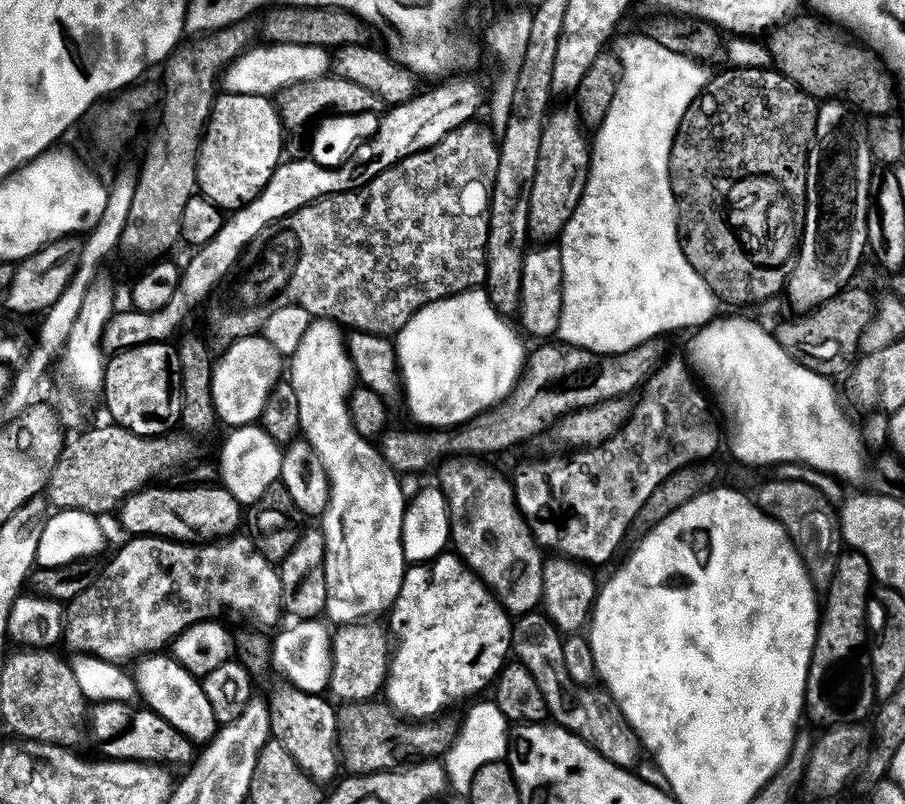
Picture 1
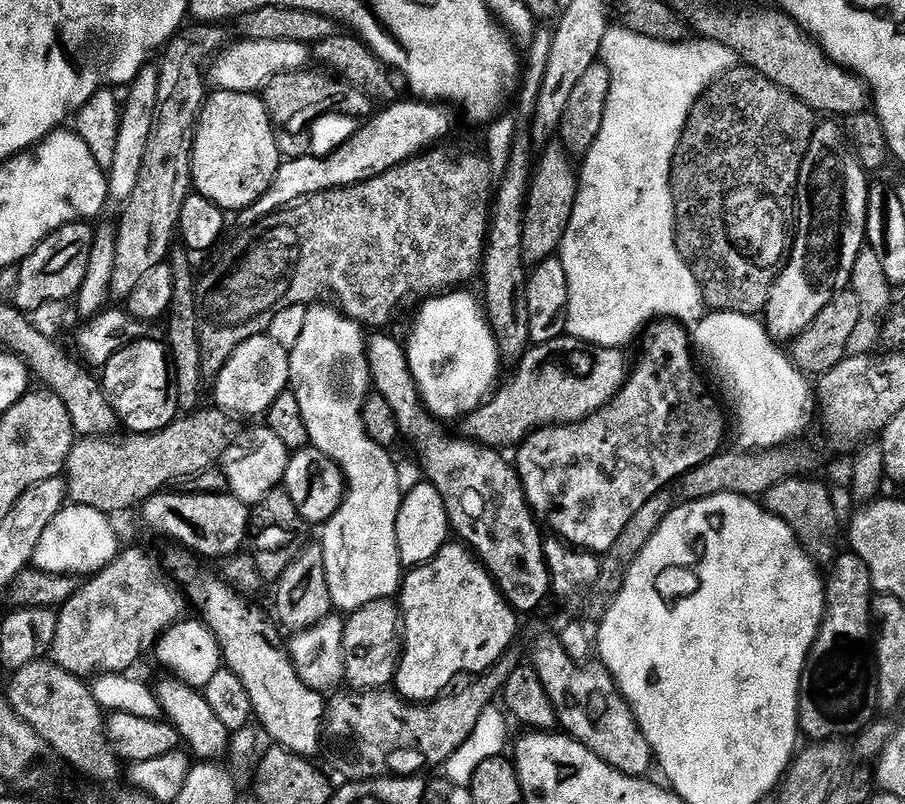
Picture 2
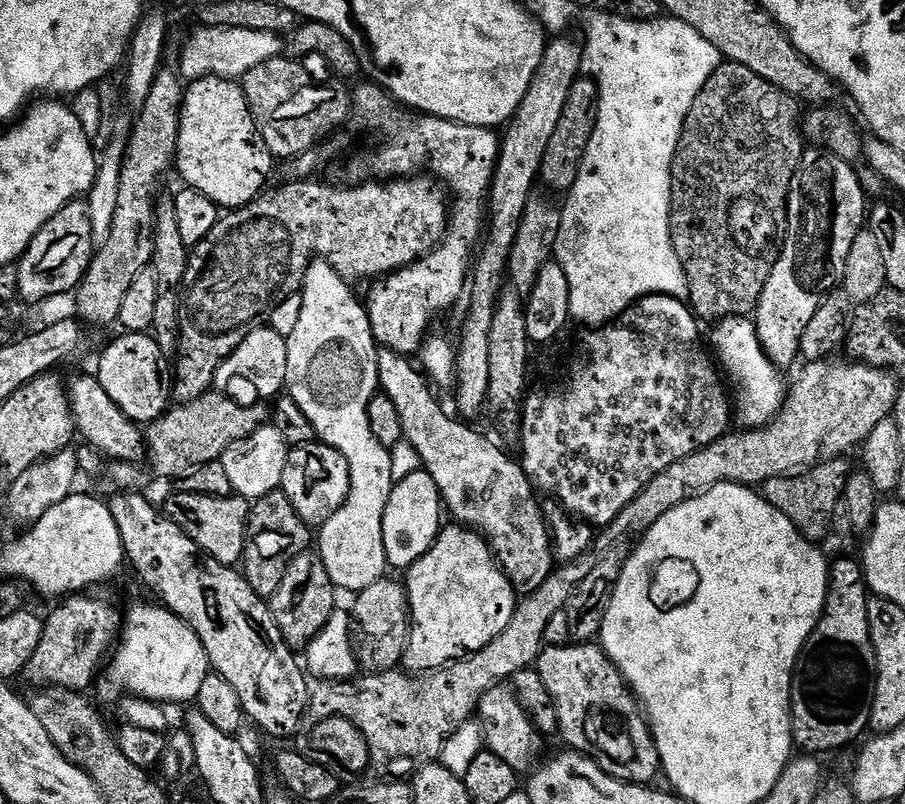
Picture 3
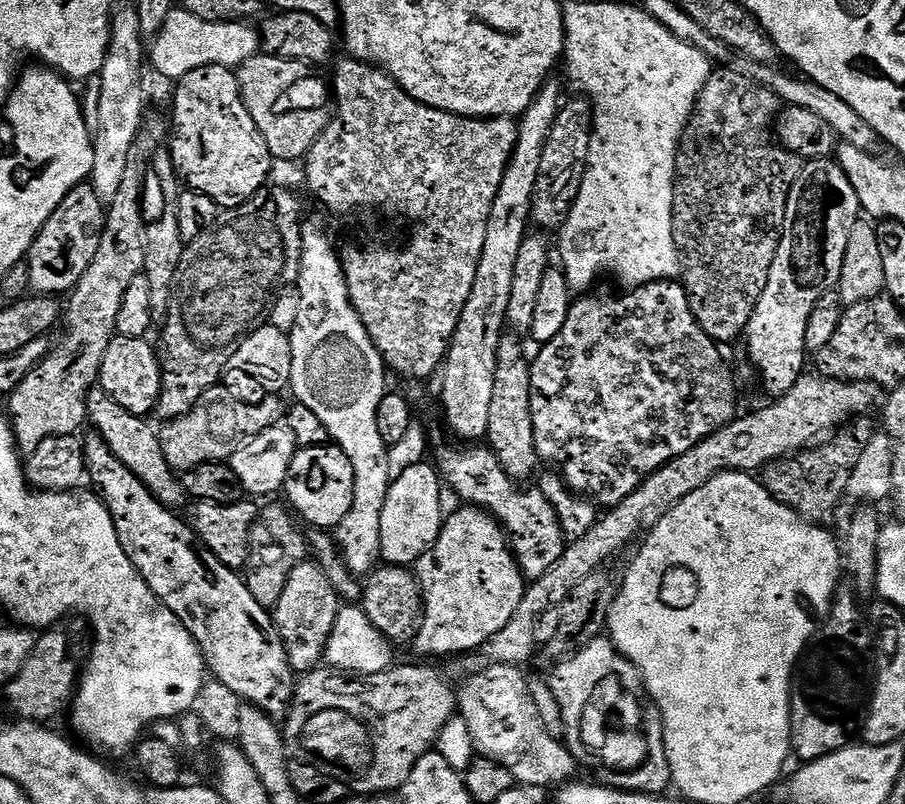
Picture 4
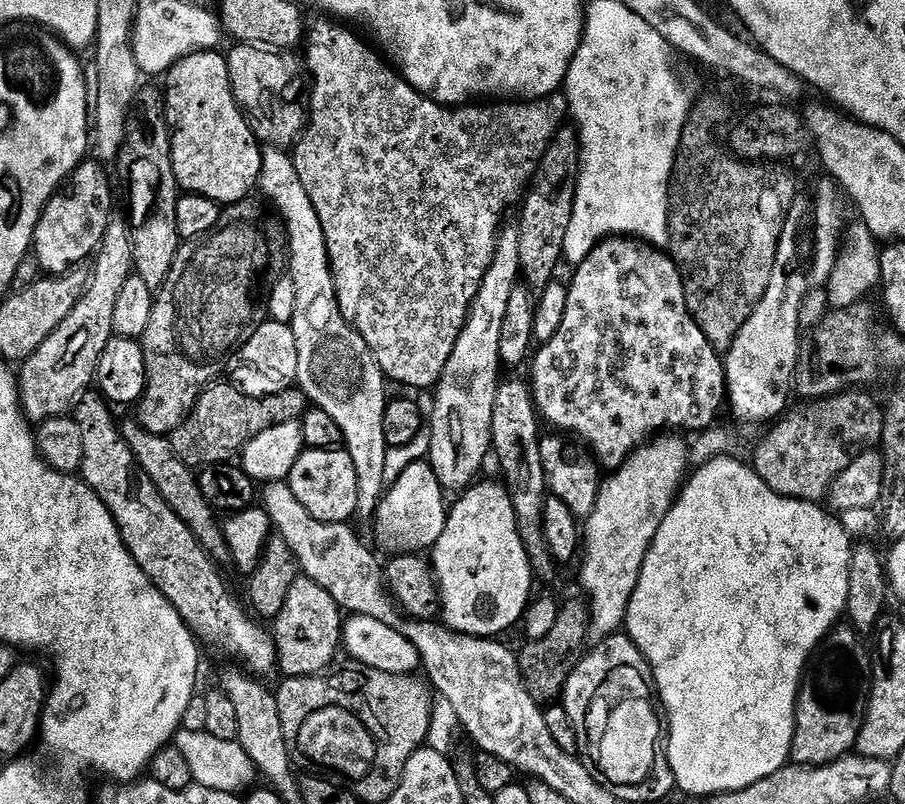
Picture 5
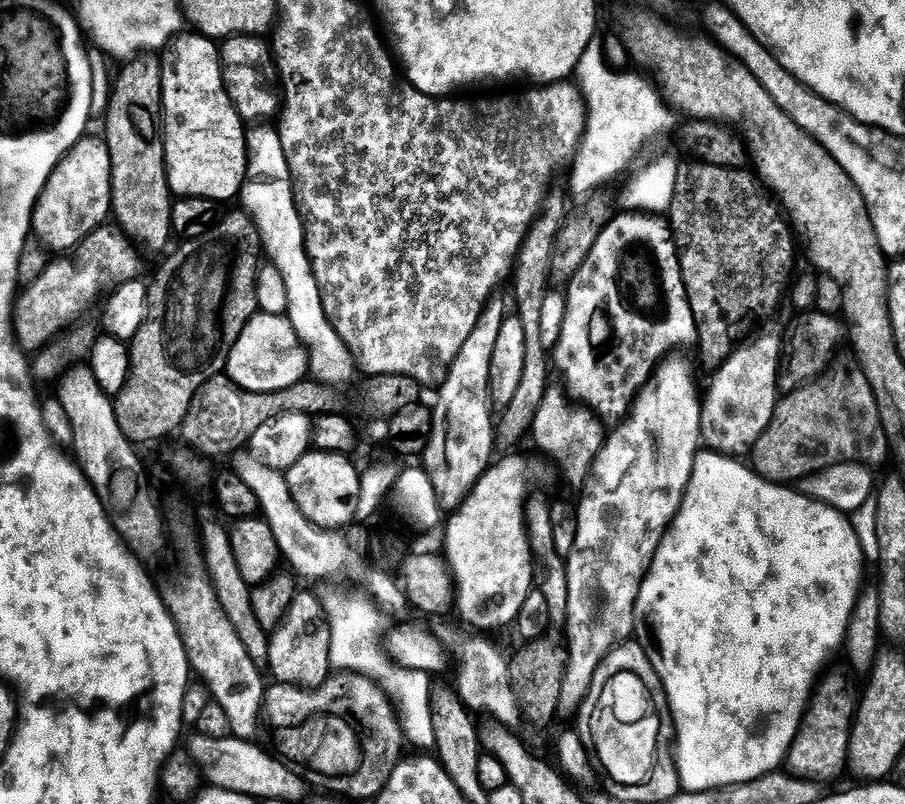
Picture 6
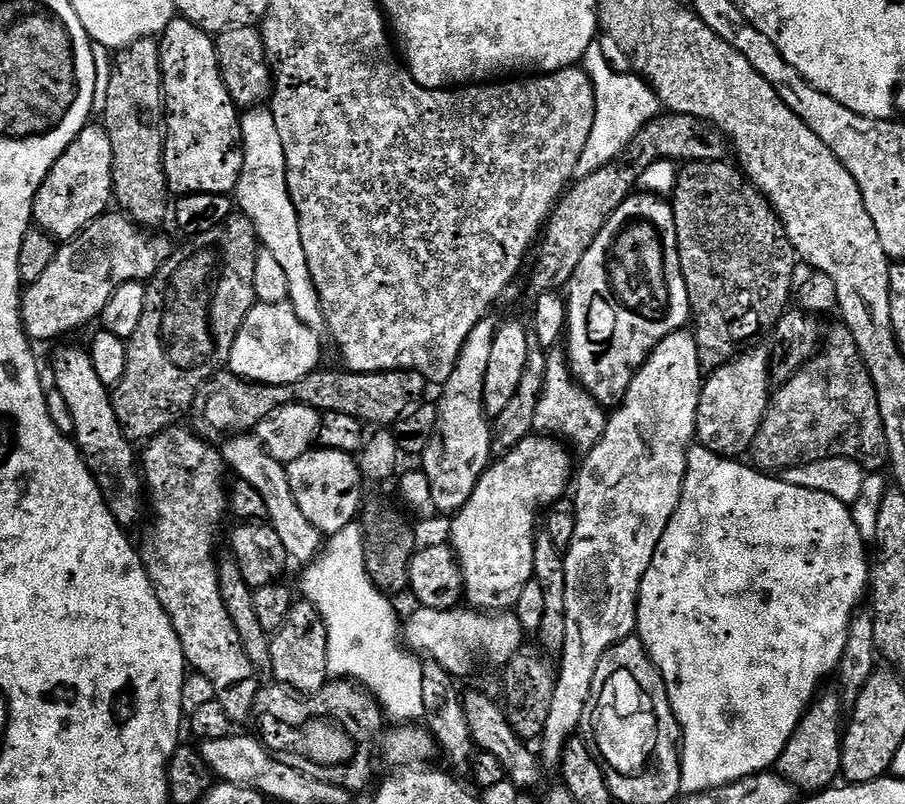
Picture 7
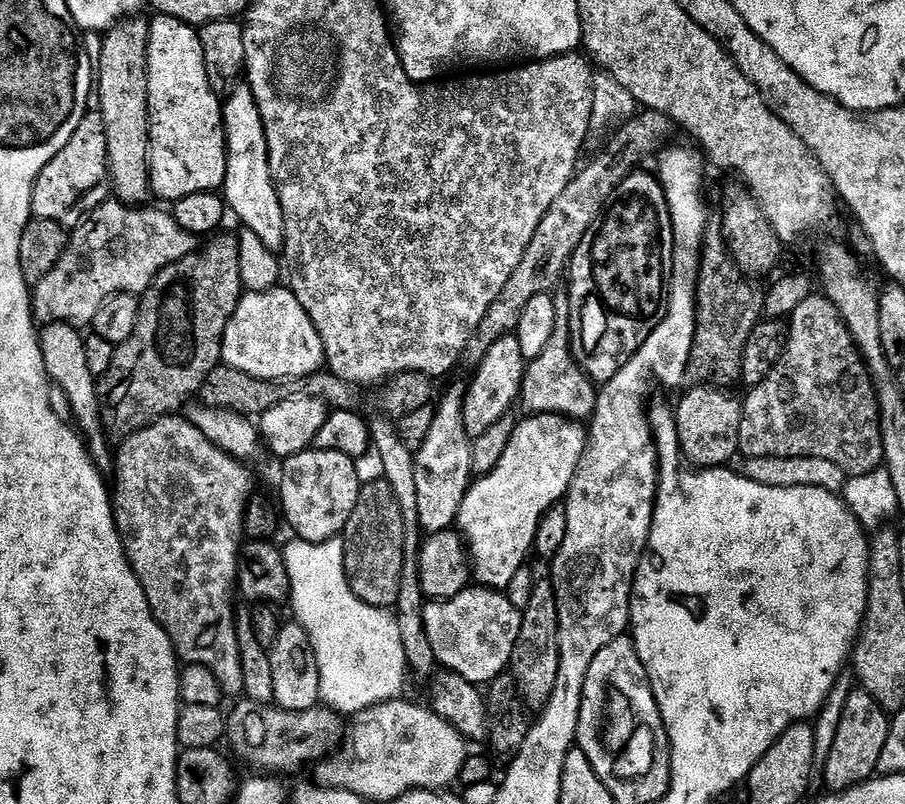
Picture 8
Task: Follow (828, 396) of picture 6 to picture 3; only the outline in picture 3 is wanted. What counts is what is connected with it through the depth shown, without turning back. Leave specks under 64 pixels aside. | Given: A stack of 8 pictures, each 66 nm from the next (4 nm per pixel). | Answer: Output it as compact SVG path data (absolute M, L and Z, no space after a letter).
M841 458L823 464L815 468L807 469L803 474L791 476L779 476L776 480L770 480L763 485L762 495L771 502L794 526L805 536L807 540L821 542L833 531L832 512L840 501L844 500L844 487L850 475L849 461Z

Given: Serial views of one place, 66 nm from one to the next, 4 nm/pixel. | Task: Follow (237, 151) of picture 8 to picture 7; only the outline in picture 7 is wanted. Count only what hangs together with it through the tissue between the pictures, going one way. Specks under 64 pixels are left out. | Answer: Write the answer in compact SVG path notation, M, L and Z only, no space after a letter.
M267 107L249 108L240 116L240 142L244 161L240 180L236 183L235 203L239 211L255 226L263 251L274 254L274 259L281 264L282 270L286 270L286 282L290 282L288 300L298 318L309 328L319 329L324 324L324 315L316 290L312 287L312 275L308 273L306 254L302 250L299 214L288 193L286 156L283 154L281 137Z

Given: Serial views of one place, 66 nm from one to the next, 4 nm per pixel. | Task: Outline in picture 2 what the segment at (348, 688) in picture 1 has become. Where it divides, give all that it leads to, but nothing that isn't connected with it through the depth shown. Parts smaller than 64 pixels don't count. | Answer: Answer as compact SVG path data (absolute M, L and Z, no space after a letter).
M395 599L370 602L344 621L344 679L356 690L384 690L396 679L402 655L402 613Z

